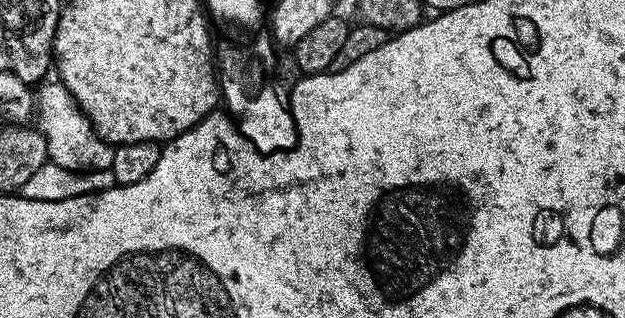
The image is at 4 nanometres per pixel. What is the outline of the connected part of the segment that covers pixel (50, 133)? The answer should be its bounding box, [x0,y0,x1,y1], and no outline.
[34,80,114,172]

